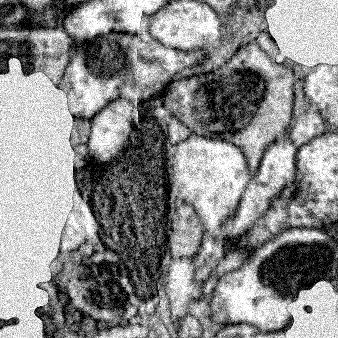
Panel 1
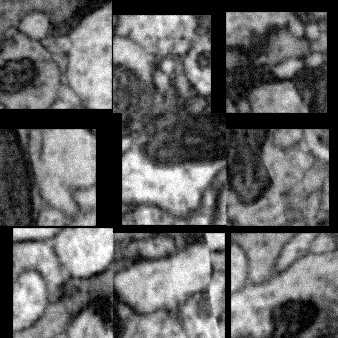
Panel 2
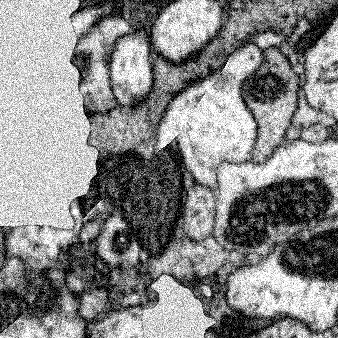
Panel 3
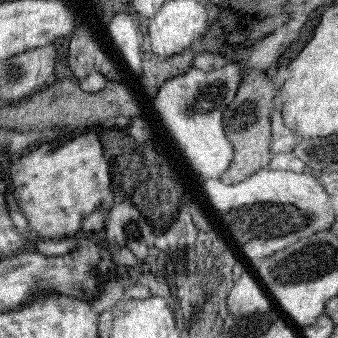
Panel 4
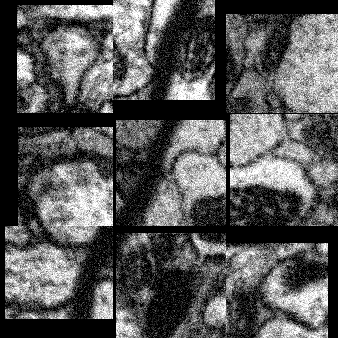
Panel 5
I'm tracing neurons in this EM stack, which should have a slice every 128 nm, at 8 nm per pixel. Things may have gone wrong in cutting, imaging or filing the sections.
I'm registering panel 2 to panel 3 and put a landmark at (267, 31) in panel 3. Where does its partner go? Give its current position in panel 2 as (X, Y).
(21, 18)

